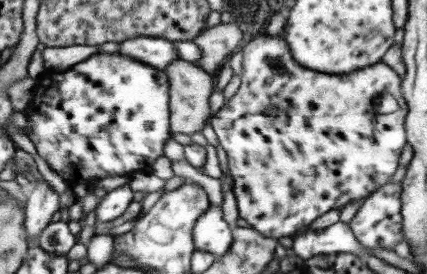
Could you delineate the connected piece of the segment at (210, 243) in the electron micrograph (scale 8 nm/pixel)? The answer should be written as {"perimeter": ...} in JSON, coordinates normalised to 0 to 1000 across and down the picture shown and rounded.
{"perimeter":[[[496,745],[454,836],[452,876],[461,912],[489,920],[511,942],[527,934],[548,883],[539,810],[541,792],[527,781],[522,755]]]}

